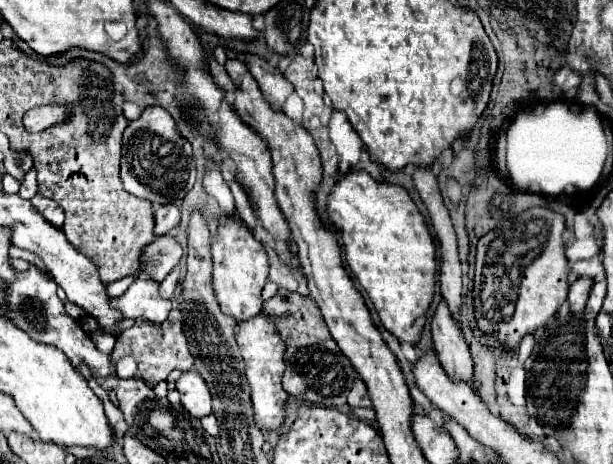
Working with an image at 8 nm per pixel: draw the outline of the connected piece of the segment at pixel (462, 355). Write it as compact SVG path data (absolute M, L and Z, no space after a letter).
M442 299L432 317L432 341L438 351L440 363L446 373L452 373L456 379L470 381L472 379L472 357L468 351L468 343L464 341L446 301Z

